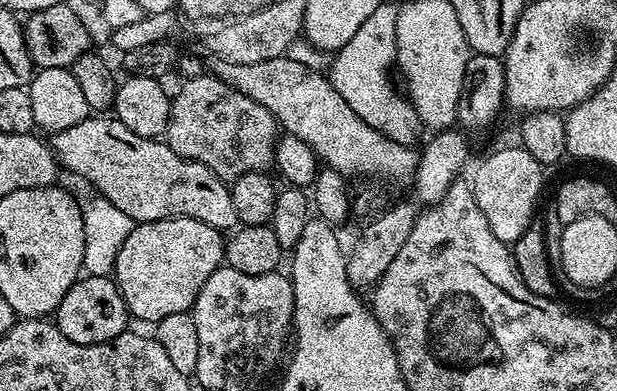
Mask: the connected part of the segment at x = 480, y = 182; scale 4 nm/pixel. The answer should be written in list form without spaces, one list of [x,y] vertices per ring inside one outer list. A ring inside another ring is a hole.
[[[520,146],[501,148],[498,152],[491,153],[474,170],[471,187],[475,202],[479,202],[479,210],[483,210],[487,226],[491,226],[491,234],[495,234],[499,242],[511,246],[523,235],[523,230],[531,226],[531,222],[538,215],[537,199],[540,198],[541,187],[545,184],[545,172],[542,164]]]

